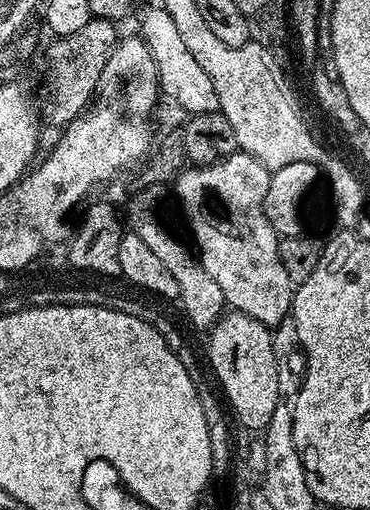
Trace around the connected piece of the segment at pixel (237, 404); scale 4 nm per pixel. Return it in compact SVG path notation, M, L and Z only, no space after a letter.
M231 309L220 315L218 323L210 328L211 340L207 343L207 359L219 378L218 390L230 414L233 419L235 414L235 419L241 426L256 433L267 428L279 400L272 332L272 328L265 326L261 321Z

